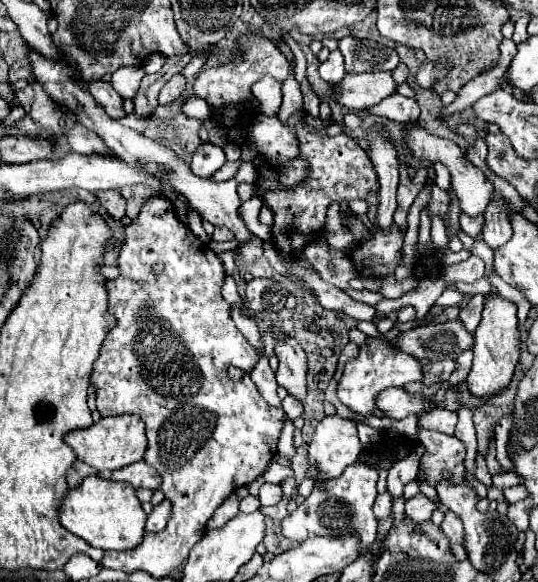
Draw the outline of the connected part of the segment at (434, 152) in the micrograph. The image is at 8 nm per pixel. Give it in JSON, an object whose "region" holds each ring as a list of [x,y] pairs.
{"region":[[[413,126],[413,128],[405,128],[403,130],[403,142],[405,146],[409,148],[409,152],[413,154],[413,158],[417,160],[427,160],[431,166],[441,162],[443,166],[447,166],[449,174],[451,174],[451,184],[453,184],[453,190],[459,198],[459,204],[461,204],[461,210],[469,216],[483,216],[489,202],[491,202],[491,196],[493,196],[493,184],[485,178],[483,170],[479,170],[473,162],[469,162],[463,154],[463,150],[451,142],[451,140],[445,140],[445,138],[439,138],[439,136],[433,136],[429,134],[425,128],[419,128],[419,126]]]}

